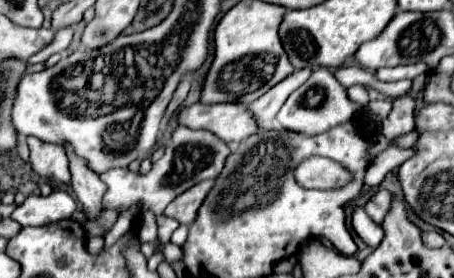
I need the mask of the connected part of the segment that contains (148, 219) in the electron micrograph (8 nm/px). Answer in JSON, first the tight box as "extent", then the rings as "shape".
{"extent":[139,211,157,243],"shape":[[[149,211],[143,213],[141,217],[141,229],[139,229],[139,241],[141,243],[155,243],[157,241],[157,223],[155,223],[155,215],[151,215]]]}

